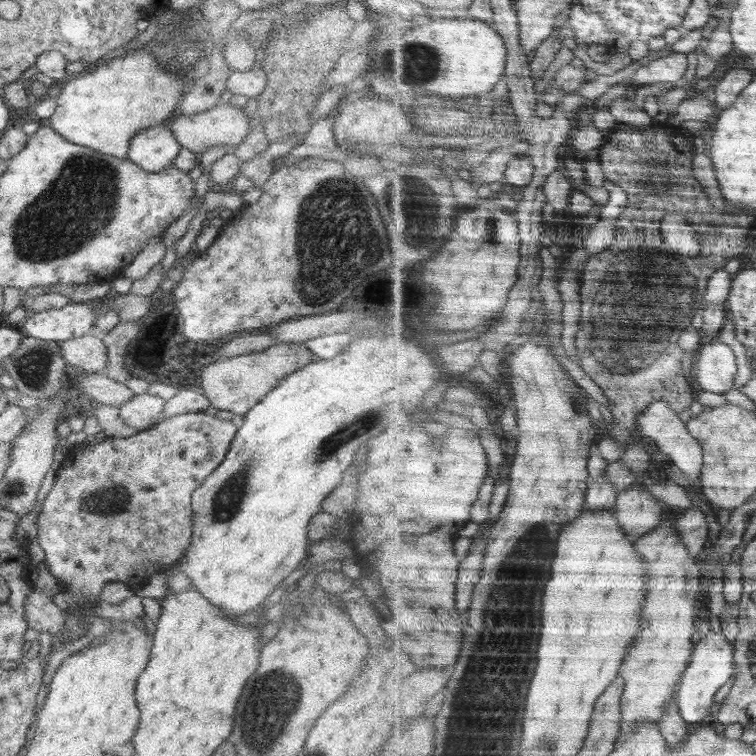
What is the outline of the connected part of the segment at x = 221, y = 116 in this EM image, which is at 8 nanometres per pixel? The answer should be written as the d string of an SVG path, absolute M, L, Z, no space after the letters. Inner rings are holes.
M220 103L211 110L196 114L177 112L167 124L172 130L174 138L178 140L181 148L188 148L192 152L206 152L212 146L222 146L228 153L236 152L236 148L249 134L250 117L245 110L233 108L230 104Z

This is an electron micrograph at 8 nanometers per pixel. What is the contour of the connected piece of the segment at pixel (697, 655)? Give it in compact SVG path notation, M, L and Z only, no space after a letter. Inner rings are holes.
M711 632L695 646L693 660L683 675L678 691L678 704L682 710L682 718L685 718L686 722L706 724L710 721L716 694L736 673L738 661L736 652L735 643L726 640L723 633Z

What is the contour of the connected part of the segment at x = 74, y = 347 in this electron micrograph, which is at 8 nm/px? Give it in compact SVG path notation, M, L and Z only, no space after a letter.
M94 335L58 341L60 354L68 364L86 372L102 372L108 364L106 344Z

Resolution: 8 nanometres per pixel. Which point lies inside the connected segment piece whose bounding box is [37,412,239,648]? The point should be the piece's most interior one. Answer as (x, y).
(120, 510)

